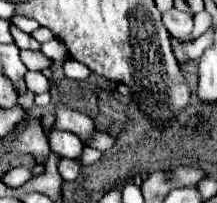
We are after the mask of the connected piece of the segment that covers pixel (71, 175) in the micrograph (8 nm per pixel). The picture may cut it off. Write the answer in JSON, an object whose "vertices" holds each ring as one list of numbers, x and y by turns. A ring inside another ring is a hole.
{"vertices":[[60,158,58,172,64,180,76,180,80,176,80,164,76,160,70,160,70,158]]}

